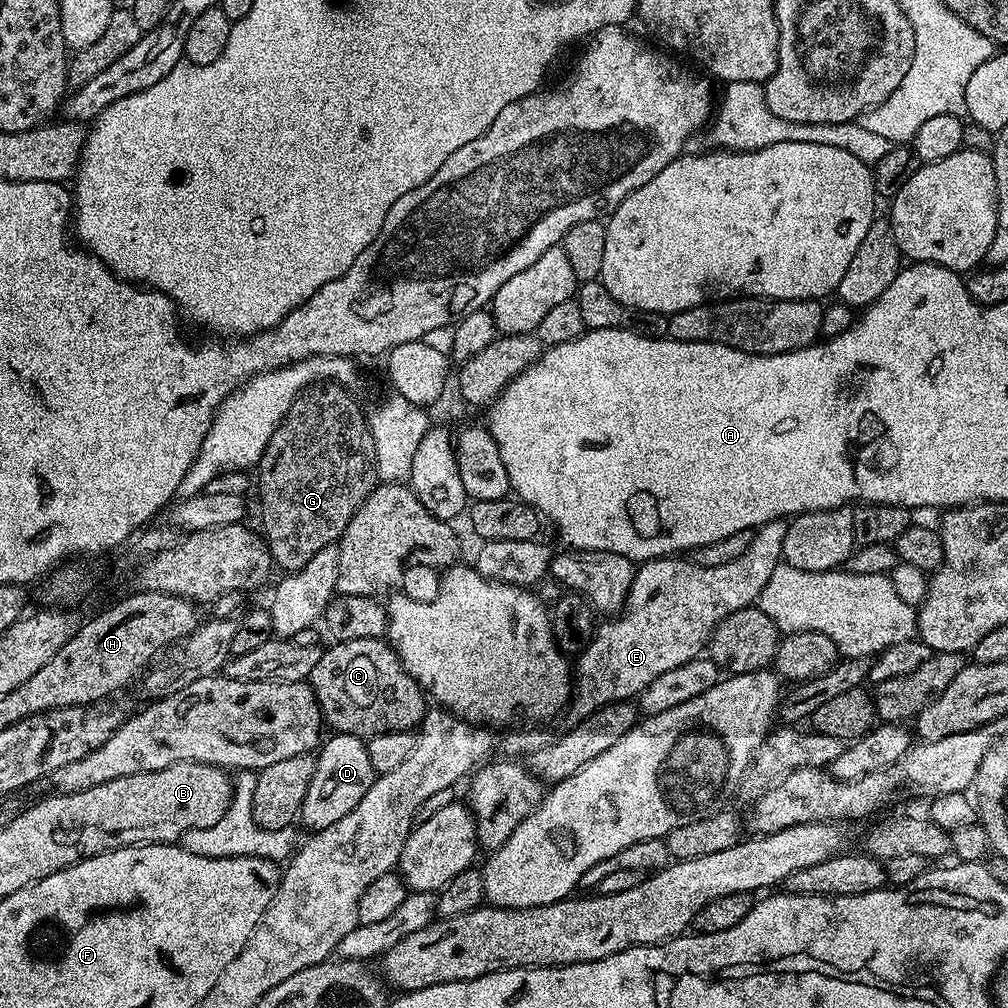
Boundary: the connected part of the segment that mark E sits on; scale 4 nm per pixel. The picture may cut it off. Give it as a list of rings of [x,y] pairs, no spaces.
[[[771,520],[766,522],[760,528],[755,529],[752,534],[752,541],[746,554],[742,554],[742,558],[734,558],[734,562],[726,562],[726,566],[702,566],[701,564],[692,563],[688,558],[657,558],[654,560],[645,560],[639,565],[632,579],[632,585],[628,591],[628,599],[624,602],[624,607],[619,614],[613,615],[611,618],[599,625],[592,640],[584,647],[583,652],[579,653],[574,660],[574,691],[570,697],[570,712],[576,715],[575,719],[581,721],[591,716],[593,712],[597,712],[599,708],[605,708],[608,704],[613,704],[619,700],[631,701],[633,698],[639,697],[641,692],[646,690],[646,686],[650,686],[650,682],[654,682],[654,678],[659,678],[661,674],[666,674],[666,670],[674,670],[680,668],[686,662],[697,659],[707,649],[708,642],[712,638],[712,629],[717,628],[721,622],[730,614],[734,614],[743,608],[753,607],[759,601],[762,589],[766,587],[766,582],[770,582],[770,574],[774,574],[776,567],[784,559],[784,551],[782,550],[782,542],[786,542],[786,530],[788,529],[788,520]]]

